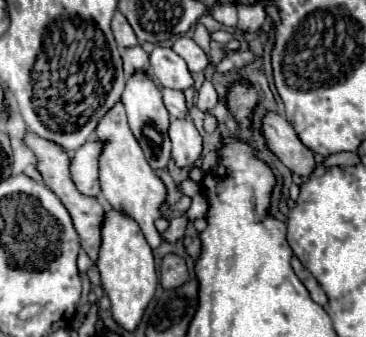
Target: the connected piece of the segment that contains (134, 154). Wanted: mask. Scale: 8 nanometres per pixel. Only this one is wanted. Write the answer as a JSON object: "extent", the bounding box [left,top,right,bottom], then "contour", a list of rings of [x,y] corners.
{"extent":[94,101,166,250],"contour":[[[118,101],[96,125],[94,141],[102,143],[102,151],[100,151],[100,185],[102,185],[102,193],[108,199],[108,203],[114,209],[126,211],[142,229],[144,237],[148,239],[152,250],[158,248],[162,243],[160,233],[154,227],[154,221],[160,217],[160,205],[166,199],[166,187],[160,181],[160,177],[148,167],[148,161],[144,159],[144,153],[136,141],[136,137],[132,135],[128,123],[126,123],[126,113],[124,113],[124,105]]]}

